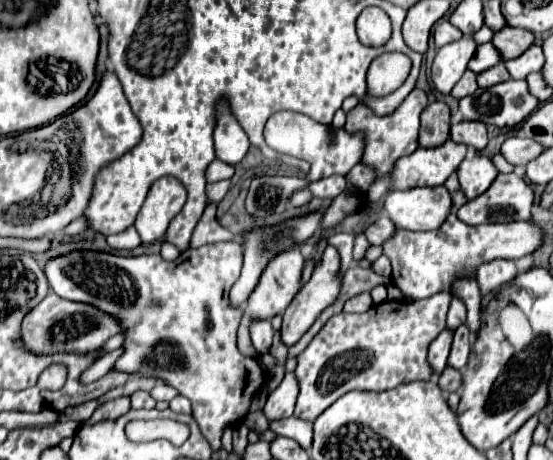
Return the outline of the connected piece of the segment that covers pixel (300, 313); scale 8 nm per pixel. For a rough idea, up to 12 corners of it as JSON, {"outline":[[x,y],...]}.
{"outline":[[328,245],[282,321],[294,345],[340,293],[340,255]]}

